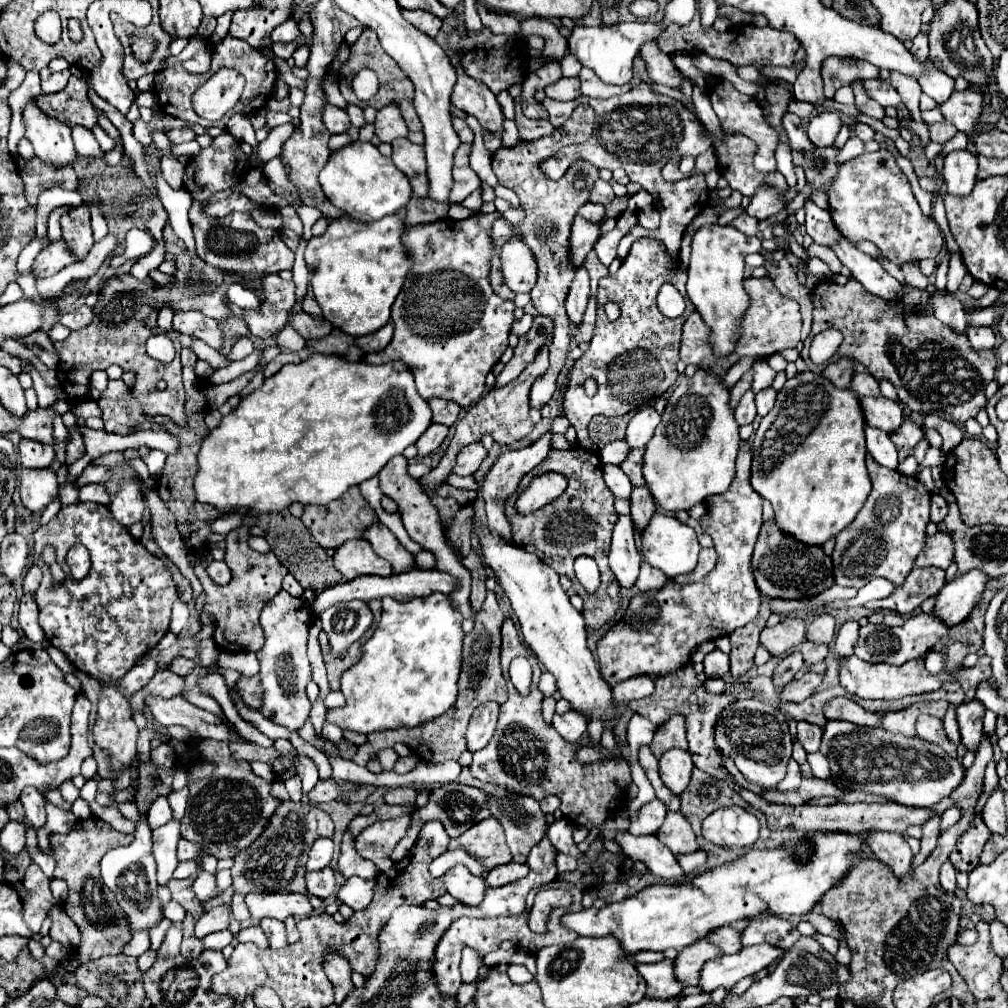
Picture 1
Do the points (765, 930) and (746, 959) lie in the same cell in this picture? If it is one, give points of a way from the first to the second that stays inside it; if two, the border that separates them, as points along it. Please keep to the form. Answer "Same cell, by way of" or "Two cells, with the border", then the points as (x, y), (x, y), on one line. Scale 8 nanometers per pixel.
Two cells, with the border (744, 947), (767, 943), (771, 944), (771, 946), (778, 946), (779, 948), (784, 948), (788, 951)

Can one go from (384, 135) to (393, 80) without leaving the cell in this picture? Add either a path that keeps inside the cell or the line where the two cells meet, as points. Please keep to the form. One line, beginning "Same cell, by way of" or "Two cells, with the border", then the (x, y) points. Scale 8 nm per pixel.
Two cells, with the border (378, 111), (381, 108), (383, 108), (383, 106), (388, 106), (389, 104), (397, 105), (410, 131)

